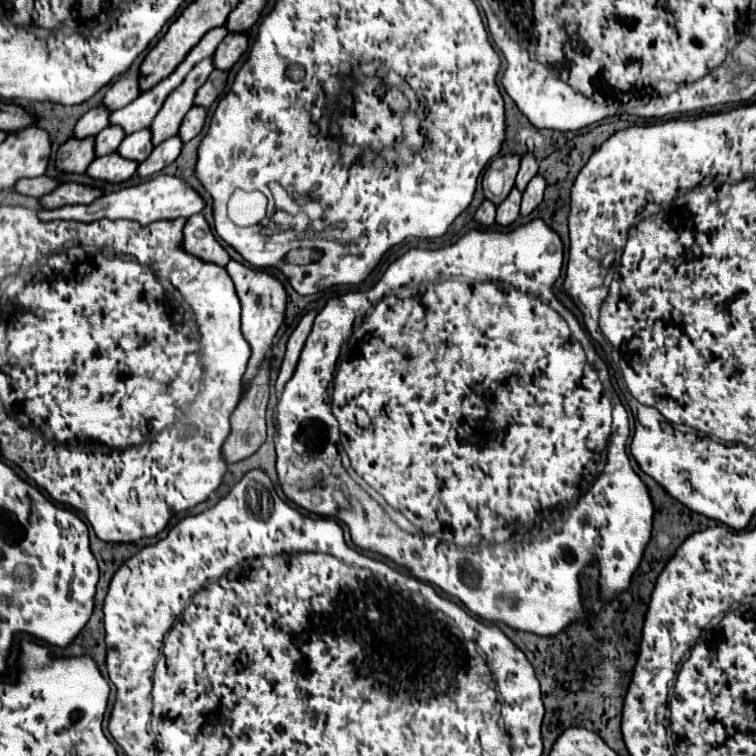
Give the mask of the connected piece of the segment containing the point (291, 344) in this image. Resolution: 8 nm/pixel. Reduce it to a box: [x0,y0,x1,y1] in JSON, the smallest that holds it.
[276,310,318,394]

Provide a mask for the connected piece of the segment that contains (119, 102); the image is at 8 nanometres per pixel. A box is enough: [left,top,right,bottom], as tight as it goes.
[104,76,140,110]

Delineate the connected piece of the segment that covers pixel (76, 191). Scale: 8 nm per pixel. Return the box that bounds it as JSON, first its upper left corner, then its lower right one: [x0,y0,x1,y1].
[42,182,104,208]

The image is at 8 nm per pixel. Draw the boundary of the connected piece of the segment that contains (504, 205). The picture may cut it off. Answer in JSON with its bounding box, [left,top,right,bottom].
[496,186,522,226]

